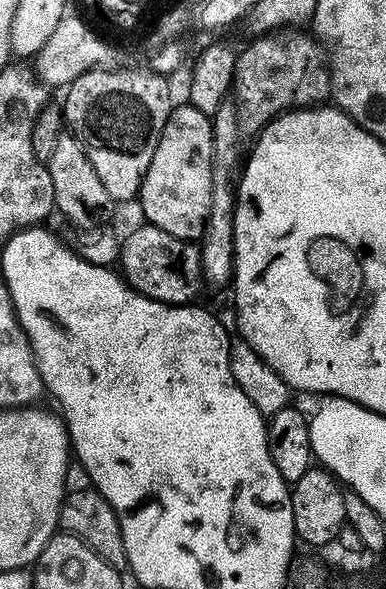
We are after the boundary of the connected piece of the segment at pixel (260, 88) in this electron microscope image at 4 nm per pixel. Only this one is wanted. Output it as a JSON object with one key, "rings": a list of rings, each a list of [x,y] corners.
{"rings":[[[289,29],[254,37],[254,42],[236,55],[231,98],[238,111],[276,116],[287,110],[300,110],[330,101],[333,79],[326,47],[312,33]]]}

